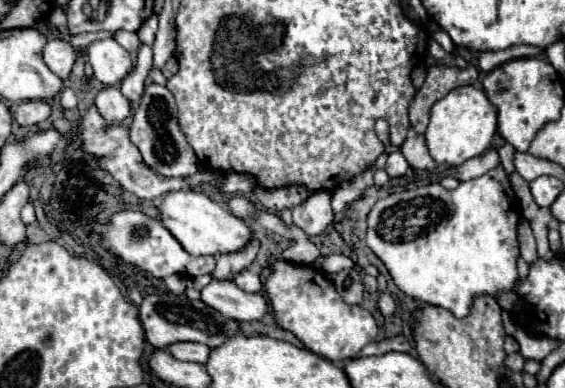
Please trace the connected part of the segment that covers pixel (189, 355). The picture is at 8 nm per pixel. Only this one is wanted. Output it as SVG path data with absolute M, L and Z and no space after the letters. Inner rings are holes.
M185 341L185 343L175 343L175 345L169 345L169 351L175 359L179 361L195 361L195 363L205 363L207 357L209 357L209 347L203 345L203 343L191 343L191 341Z

